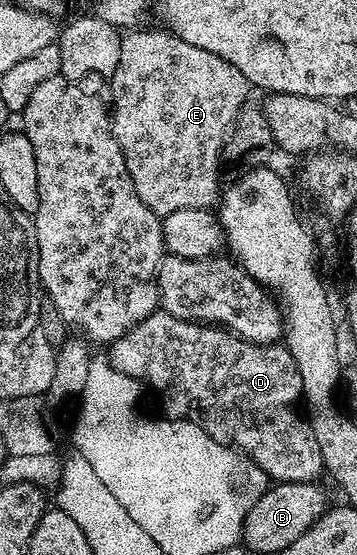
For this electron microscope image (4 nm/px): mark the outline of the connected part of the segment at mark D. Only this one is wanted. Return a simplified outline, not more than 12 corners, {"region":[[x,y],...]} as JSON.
{"region":[[155,311],[110,342],[274,483],[317,482],[285,344]]}

